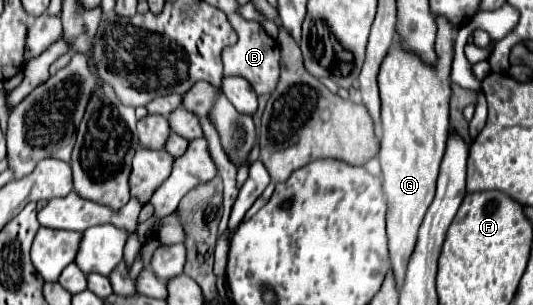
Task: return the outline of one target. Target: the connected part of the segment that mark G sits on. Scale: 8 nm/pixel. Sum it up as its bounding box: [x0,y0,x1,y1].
[379,18,453,286]

